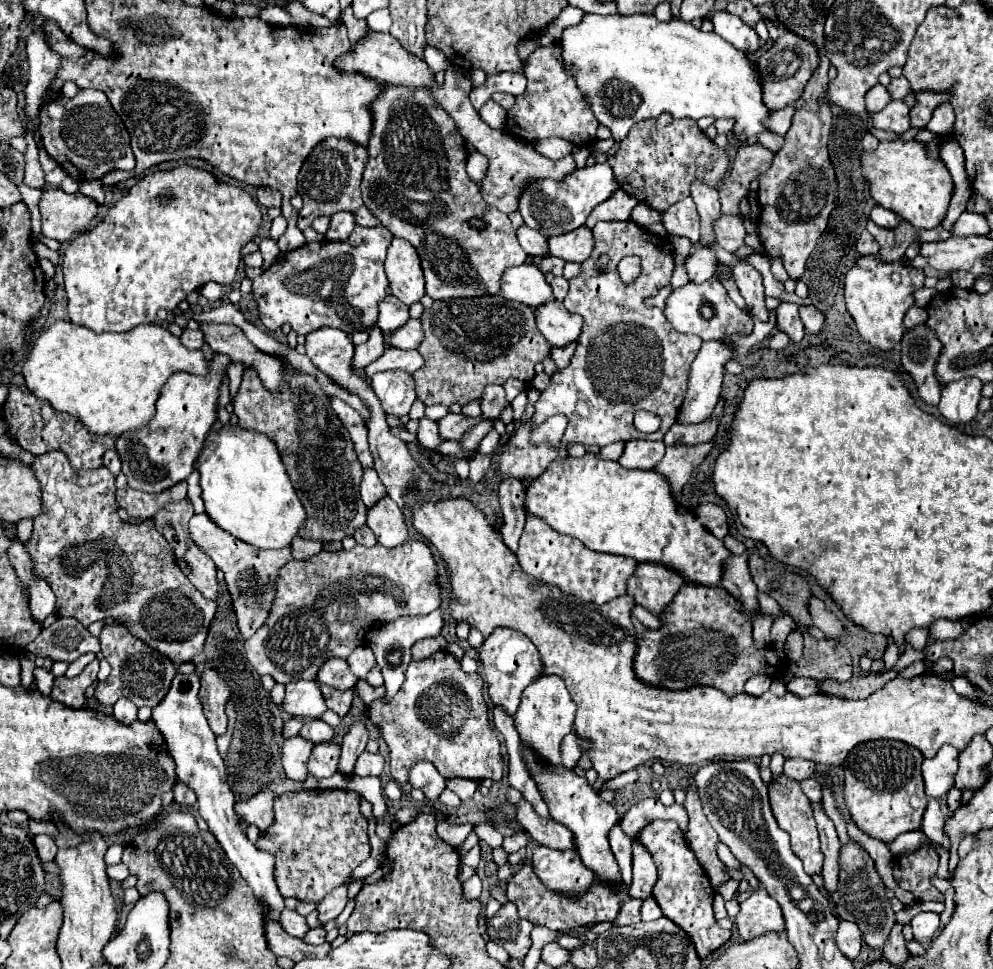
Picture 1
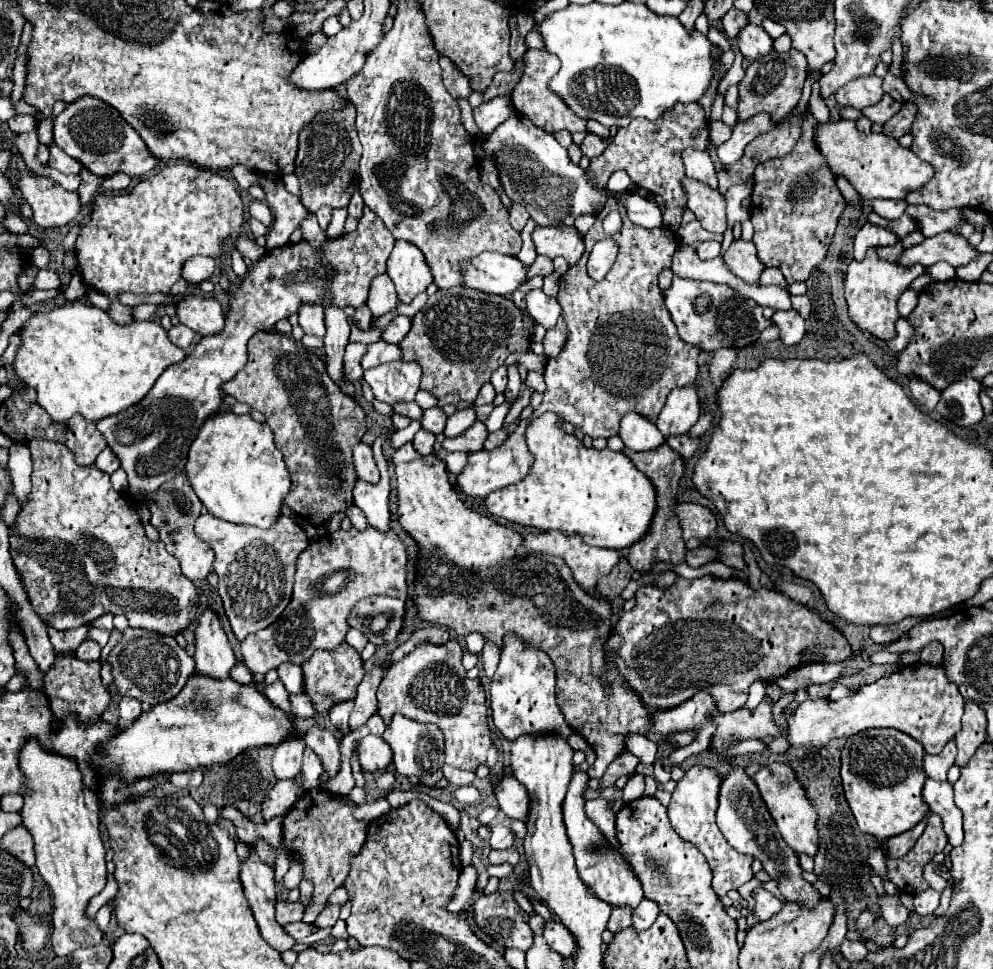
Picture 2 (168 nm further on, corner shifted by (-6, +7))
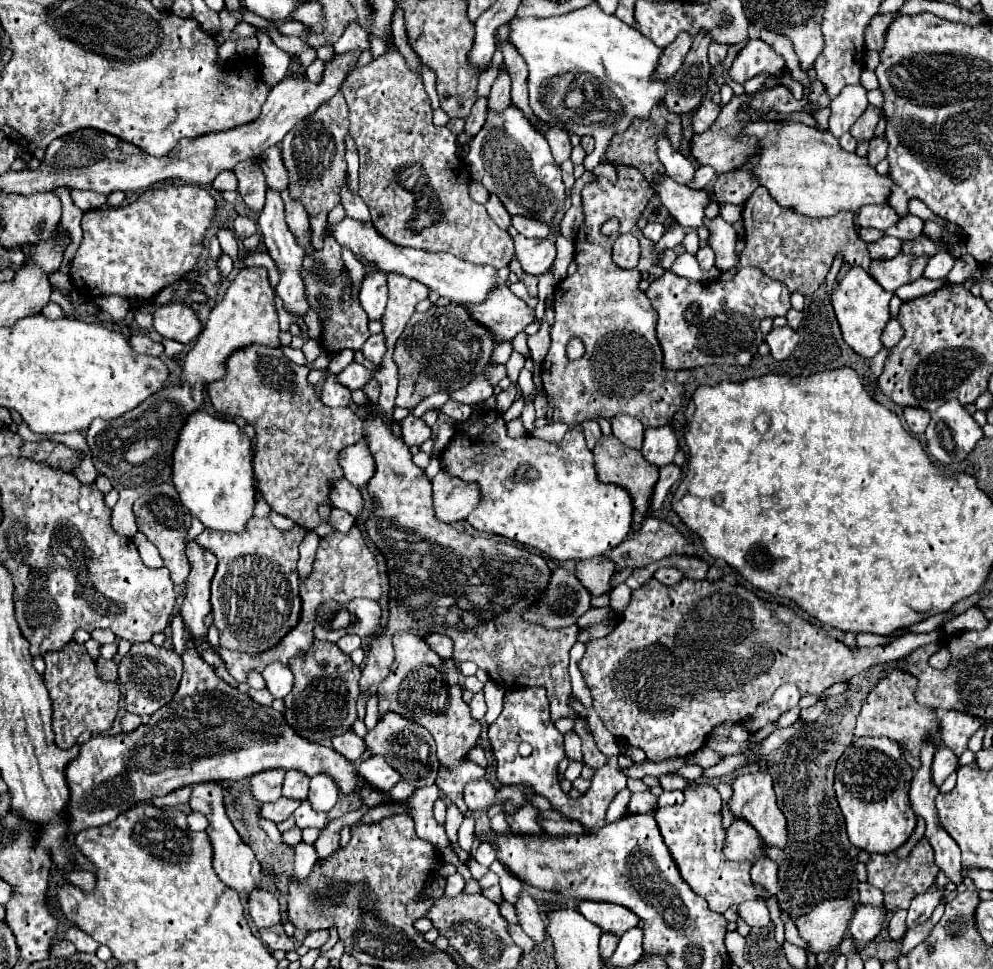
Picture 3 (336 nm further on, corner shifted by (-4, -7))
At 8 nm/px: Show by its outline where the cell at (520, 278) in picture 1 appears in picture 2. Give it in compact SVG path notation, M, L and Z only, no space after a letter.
M482 253L464 265L466 287L480 289L484 293L512 295L522 283L528 281L528 265L518 257L502 253Z

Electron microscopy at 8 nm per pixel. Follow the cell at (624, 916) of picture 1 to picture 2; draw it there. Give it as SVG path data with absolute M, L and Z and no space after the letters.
M628 905L626 907L614 907L612 915L610 915L610 921L608 921L608 929L612 933L620 931L620 929L626 929L632 925L632 911Z

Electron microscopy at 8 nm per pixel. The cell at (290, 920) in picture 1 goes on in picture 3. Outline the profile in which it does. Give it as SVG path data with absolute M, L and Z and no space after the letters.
M264 889L252 891L252 895L248 897L248 915L252 917L252 921L258 929L278 925L280 923L278 899Z

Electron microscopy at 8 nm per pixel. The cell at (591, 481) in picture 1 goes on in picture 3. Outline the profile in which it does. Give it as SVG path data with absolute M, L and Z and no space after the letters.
M484 411L478 419L454 421L456 435L444 447L440 455L442 469L460 477L466 483L478 485L480 503L466 517L466 521L484 533L494 533L518 541L522 545L534 547L542 555L554 561L576 561L576 559L592 559L602 553L614 549L618 543L626 539L632 529L632 499L618 485L600 483L594 471L594 459L590 449L586 447L584 435L578 429L568 429L560 443L548 443L544 439L522 435L520 439L512 439L506 433L506 421L498 411Z

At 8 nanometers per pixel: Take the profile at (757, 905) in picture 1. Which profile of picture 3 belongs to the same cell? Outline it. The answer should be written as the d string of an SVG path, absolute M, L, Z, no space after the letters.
M744 901L738 905L738 915L750 927L766 927L770 923L770 913L766 909L766 901Z

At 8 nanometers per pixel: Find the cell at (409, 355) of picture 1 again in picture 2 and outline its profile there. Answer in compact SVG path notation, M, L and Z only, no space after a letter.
M376 341L368 345L368 353L362 357L362 367L370 369L398 359L402 359L402 349L398 349L398 345L386 345L386 341Z

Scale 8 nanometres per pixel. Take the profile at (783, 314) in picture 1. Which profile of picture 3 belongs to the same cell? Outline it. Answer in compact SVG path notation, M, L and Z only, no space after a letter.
M774 327L768 335L766 335L766 343L770 347L770 355L776 359L776 361L782 361L786 359L794 347L798 345L798 333L790 327Z

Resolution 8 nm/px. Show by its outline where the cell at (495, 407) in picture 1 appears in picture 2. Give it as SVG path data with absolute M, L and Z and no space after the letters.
M484 383L482 385L482 389L480 389L480 395L478 395L478 399L476 399L476 407L478 405L486 405L486 403L492 403L494 401L494 397L496 397L496 389L492 387L492 383Z

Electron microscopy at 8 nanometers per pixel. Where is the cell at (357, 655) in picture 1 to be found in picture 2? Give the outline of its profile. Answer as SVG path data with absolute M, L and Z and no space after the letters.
M350 629L348 635L346 635L346 643L348 643L350 647L354 647L358 653L362 653L364 647L366 647L366 643L368 643L368 639L366 639L358 629Z

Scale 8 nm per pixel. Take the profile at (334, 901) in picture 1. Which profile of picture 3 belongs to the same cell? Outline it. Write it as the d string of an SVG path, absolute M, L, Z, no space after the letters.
M312 931L306 935L302 945L310 947L310 949L320 949L326 941L328 941L328 931Z

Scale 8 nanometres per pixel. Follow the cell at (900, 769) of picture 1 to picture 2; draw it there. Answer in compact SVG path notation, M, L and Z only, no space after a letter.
M866 729L846 739L842 749L842 785L846 801L862 833L888 839L912 829L928 813L922 799L924 749L898 729Z

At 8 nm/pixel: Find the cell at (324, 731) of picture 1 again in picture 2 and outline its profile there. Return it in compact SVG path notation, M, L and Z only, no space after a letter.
M312 727L306 735L306 745L322 759L324 769L328 775L336 775L340 769L340 751L338 751L338 739L332 735L326 727Z

